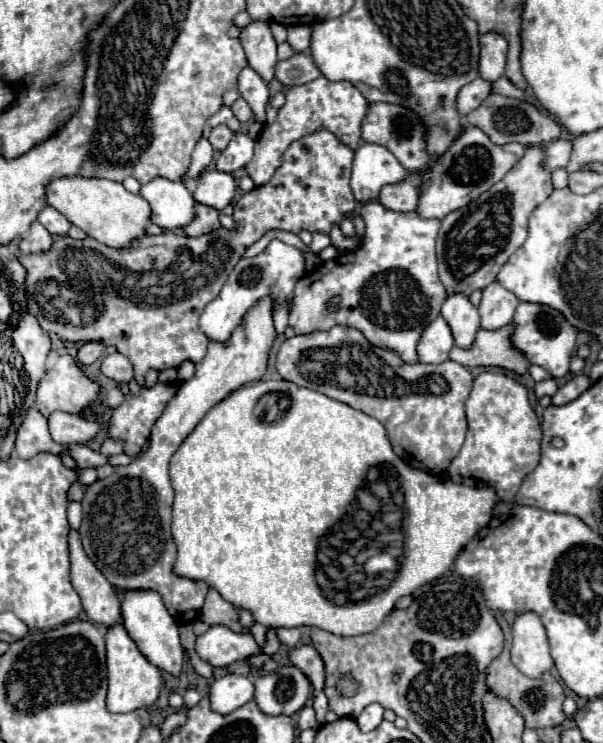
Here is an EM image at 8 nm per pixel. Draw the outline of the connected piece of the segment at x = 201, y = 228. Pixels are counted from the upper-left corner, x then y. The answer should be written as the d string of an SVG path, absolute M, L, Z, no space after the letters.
M196 204L196 218L184 228L184 232L188 236L202 236L202 234L210 234L214 230L220 228L220 212L204 206L204 204Z

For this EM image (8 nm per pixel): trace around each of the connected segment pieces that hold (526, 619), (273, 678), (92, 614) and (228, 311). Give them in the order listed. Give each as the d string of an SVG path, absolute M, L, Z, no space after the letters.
M522 612L512 624L512 664L526 676L542 676L554 662L550 656L546 628L536 612Z
M282 666L254 680L254 700L266 716L292 716L310 696L310 680L296 666Z
M70 530L68 548L70 548L72 586L78 592L88 618L104 626L122 622L116 590L94 566L94 562L86 556L78 530Z
M272 240L266 250L254 258L242 258L234 270L230 272L226 284L222 286L220 294L204 308L200 316L200 328L210 340L224 342L228 340L230 332L242 322L246 310L254 306L262 296L270 294L276 304L280 304L286 298L292 298L294 284L300 280L304 274L304 256L298 248L288 246L280 240Z

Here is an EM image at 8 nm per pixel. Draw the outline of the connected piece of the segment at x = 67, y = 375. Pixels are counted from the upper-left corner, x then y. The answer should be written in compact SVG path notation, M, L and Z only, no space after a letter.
M62 354L58 358L58 362L54 364L54 368L44 376L44 380L38 386L36 410L44 418L50 418L50 414L56 412L56 410L68 412L68 414L74 414L74 416L80 416L80 418L94 418L100 398L102 398L102 388L90 376L84 374L78 360L72 358L70 354Z

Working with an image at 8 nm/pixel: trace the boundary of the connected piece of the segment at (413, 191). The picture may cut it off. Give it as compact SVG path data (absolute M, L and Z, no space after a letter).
M408 172L408 176L402 182L382 186L378 202L396 212L416 210L422 184L424 184L422 172Z

